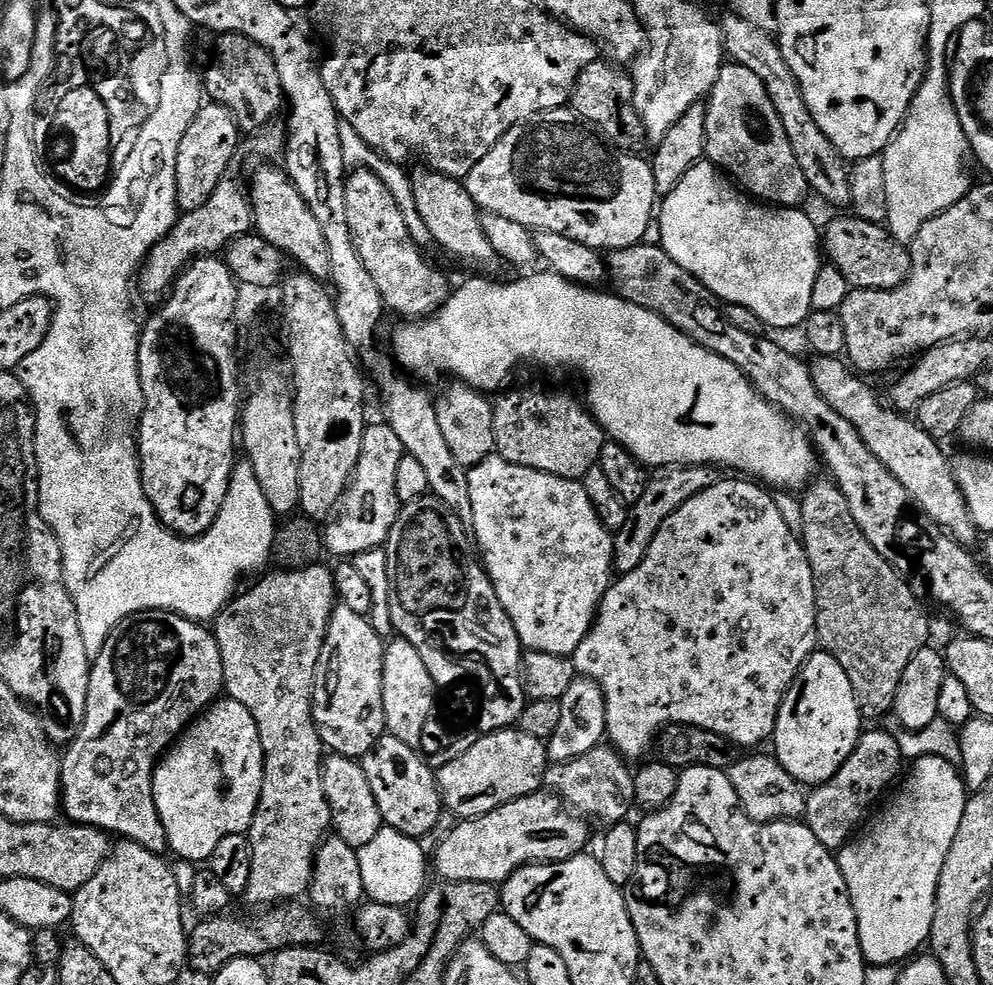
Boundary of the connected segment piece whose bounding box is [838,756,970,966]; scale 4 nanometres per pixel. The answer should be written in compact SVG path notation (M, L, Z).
M937 756L911 761L906 775L891 793L892 801L880 813L877 811L848 843L839 849L842 878L846 878L846 886L850 890L850 902L858 918L862 954L869 965L903 965L923 949L920 947L928 944L928 935L934 926L942 862L946 862L946 854L950 854L950 846L954 846L954 834L958 834L958 826L962 823L962 814L966 810L969 795L964 777L953 761Z

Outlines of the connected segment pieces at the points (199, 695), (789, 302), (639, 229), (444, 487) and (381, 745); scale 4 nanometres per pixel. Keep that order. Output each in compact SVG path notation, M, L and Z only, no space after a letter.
M139 612L125 618L108 635L102 654L90 664L82 730L60 756L60 802L71 823L88 824L109 834L117 832L117 837L133 840L157 854L169 851L166 826L162 826L154 802L152 773L176 737L224 692L222 654L215 635L204 628L203 623L187 620L177 612Z
M705 158L699 160L690 170L686 170L686 178L682 178L682 182L678 182L678 186L674 186L674 190L670 190L670 194L663 197L658 208L658 228L659 224L660 237L658 240L664 252L670 254L670 258L674 258L674 262L678 262L678 266L682 266L682 270L694 274L694 278L701 280L717 301L723 302L725 305L746 306L746 310L754 310L754 314L758 314L758 318L762 318L764 325L768 326L798 327L803 325L804 319L812 313L810 297L814 290L814 278L818 278L818 270L822 266L822 236L818 231L818 224L816 228L815 222L804 213L804 210L769 206L749 198L711 160Z
M571 110L545 112L542 118L511 128L492 147L490 154L470 170L466 187L477 208L522 222L522 226L533 233L562 234L597 250L633 248L647 237L644 235L651 224L653 227L654 213L658 208L651 163L636 155L640 154L609 146Z
M376 356L372 360L373 366L376 367L376 384L380 387L380 400L384 403L383 419L390 426L390 430L398 434L398 442L402 442L405 453L413 456L426 469L429 493L446 502L446 506L452 508L463 524L471 525L468 469L454 462L454 454L450 454L450 450L446 447L446 442L442 438L442 429L438 427L438 414L433 397L431 395L428 397L422 389L415 388L411 384L413 381L407 375L399 371L392 372L394 364L389 357L388 360L384 356Z
M385 734L363 756L362 763L385 825L407 836L419 838L430 834L438 825L442 805L436 773L429 761L417 749L406 746L406 742L398 742L398 738Z

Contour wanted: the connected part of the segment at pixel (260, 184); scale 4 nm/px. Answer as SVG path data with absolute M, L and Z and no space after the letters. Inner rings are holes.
M260 166L250 179L250 195L255 235L290 256L292 248L292 256L303 271L318 281L327 281L330 277L330 249L326 247L326 238L314 214L310 214L310 206L306 206L302 194L298 194L287 171L280 166Z

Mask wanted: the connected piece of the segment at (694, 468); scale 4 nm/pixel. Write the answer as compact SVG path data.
M681 464L670 468L659 469L658 474L649 479L646 486L646 494L638 498L628 510L626 522L622 525L622 530L614 534L612 541L612 567L617 573L623 574L630 570L638 570L642 558L646 558L646 550L650 550L650 542L654 542L654 534L662 530L662 522L674 514L690 498L702 494L702 490L710 490L718 479L718 472L715 467L707 464Z

